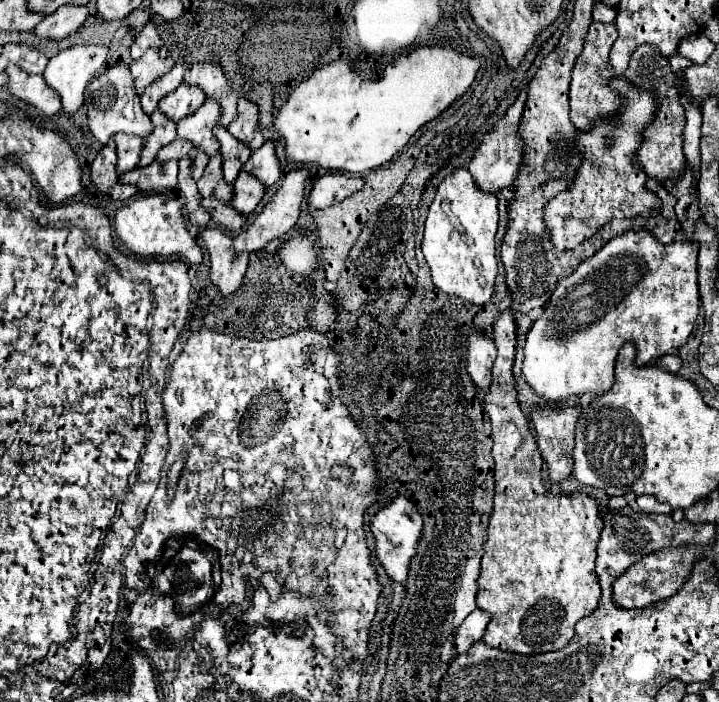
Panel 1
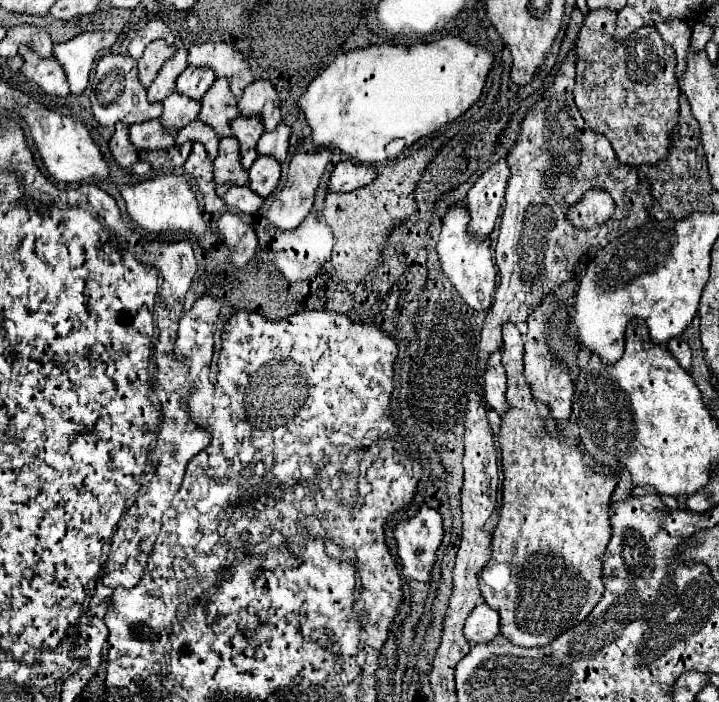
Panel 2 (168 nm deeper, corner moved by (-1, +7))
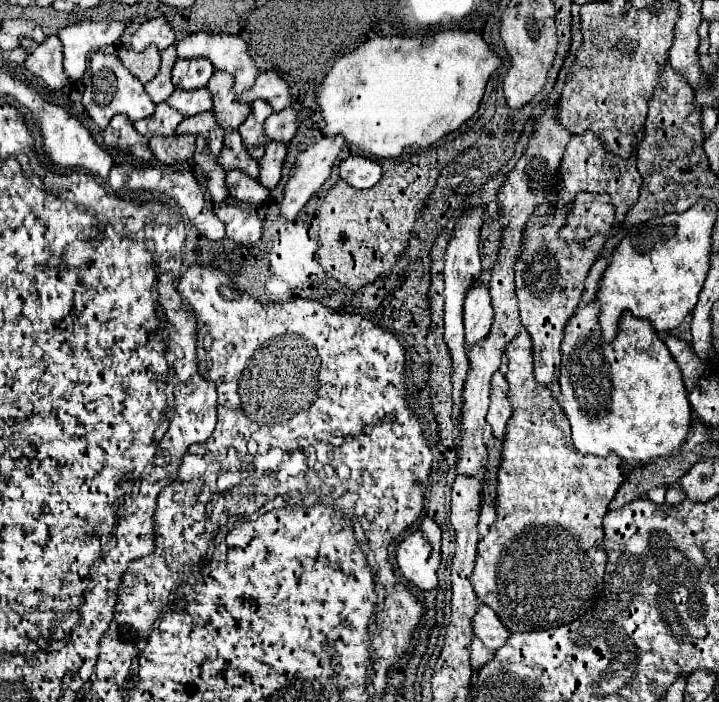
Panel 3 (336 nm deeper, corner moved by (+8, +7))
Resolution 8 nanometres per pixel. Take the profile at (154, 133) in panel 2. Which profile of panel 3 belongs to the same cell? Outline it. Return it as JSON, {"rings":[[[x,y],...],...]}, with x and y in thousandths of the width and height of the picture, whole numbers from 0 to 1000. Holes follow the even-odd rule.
{"rings":[[[217,148],[217,157],[211,165],[186,174],[186,182],[192,191],[211,197],[211,194],[239,194],[245,179],[256,171],[250,160],[242,160],[234,148]]]}

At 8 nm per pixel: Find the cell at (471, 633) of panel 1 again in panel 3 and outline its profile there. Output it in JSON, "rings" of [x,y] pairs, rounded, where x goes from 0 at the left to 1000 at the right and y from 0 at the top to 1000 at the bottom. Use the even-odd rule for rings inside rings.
{"rings":[[[670,860],[662,869],[662,875],[656,880],[656,900],[682,926],[695,923],[695,917],[701,917],[701,912],[707,912],[707,906],[709,906],[709,900],[695,889],[690,872],[684,866],[679,866],[676,860]]]}

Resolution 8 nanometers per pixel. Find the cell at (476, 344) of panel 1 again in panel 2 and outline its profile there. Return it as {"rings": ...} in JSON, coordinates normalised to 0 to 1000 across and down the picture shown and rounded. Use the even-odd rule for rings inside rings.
{"rings":[[[686,501],[683,510],[677,513],[677,530],[672,536],[672,556],[675,556],[677,578],[686,581],[694,593],[700,593],[708,581],[702,570],[702,553],[705,553],[705,538],[702,538],[702,524],[697,521],[697,501]]]}

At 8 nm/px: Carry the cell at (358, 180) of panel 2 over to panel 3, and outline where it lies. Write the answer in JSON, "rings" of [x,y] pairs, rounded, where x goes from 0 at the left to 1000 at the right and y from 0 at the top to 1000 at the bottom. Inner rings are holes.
{"rings":[[[484,222],[478,231],[473,231],[470,242],[473,254],[481,256],[490,268],[517,268],[531,251],[529,234],[506,222]]]}

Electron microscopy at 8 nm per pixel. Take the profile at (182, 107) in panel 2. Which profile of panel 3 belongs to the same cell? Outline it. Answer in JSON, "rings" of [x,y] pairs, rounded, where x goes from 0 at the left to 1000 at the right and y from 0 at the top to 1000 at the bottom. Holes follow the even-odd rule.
{"rings":[[[245,125],[242,134],[231,145],[239,154],[245,154],[248,160],[253,160],[256,168],[264,168],[264,165],[273,165],[273,162],[295,157],[295,142],[292,142],[287,125],[278,125],[273,131],[250,131]]]}

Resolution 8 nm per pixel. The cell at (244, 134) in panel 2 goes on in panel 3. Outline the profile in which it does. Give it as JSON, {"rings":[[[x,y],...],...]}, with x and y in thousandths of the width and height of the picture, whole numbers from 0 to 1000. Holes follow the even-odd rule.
{"rings":[[[356,142],[348,151],[350,151],[350,160],[339,171],[339,177],[334,177],[331,188],[337,194],[337,202],[345,214],[345,219],[353,228],[362,228],[362,222],[367,219],[367,211],[373,205],[373,197],[364,188],[364,177],[378,162],[378,154],[373,154],[373,148],[367,148],[367,142]]]}

